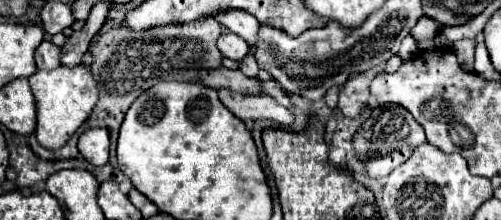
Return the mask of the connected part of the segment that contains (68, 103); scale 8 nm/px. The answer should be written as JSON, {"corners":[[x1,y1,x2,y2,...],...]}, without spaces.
{"corners":[[74,66,74,68,56,68,56,70,38,70,30,76,32,94,36,98,36,138,40,146,48,150,62,148,72,134,88,120,92,108,98,102,96,82,90,74,88,66]]}

